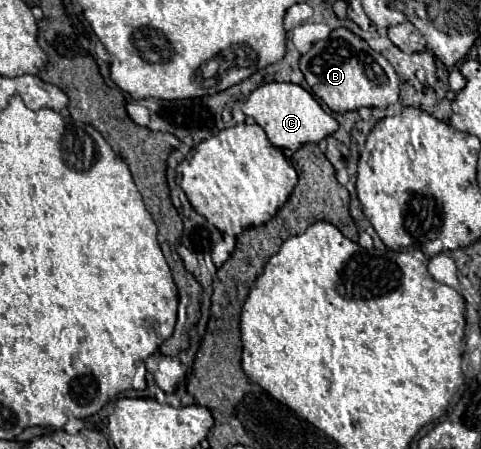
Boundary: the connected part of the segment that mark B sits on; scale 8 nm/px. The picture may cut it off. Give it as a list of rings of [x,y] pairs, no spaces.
[[[346,28],[332,30],[326,40],[318,40],[310,52],[300,58],[300,72],[310,90],[336,114],[358,110],[362,106],[386,108],[398,102],[400,78],[390,62]]]

